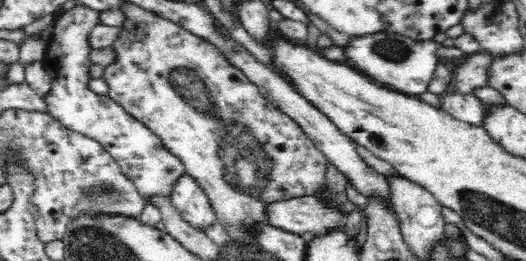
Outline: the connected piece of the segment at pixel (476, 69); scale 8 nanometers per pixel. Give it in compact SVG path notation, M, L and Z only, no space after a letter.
M484 53L466 57L465 62L453 71L453 94L475 94L486 86L486 67L493 60Z

